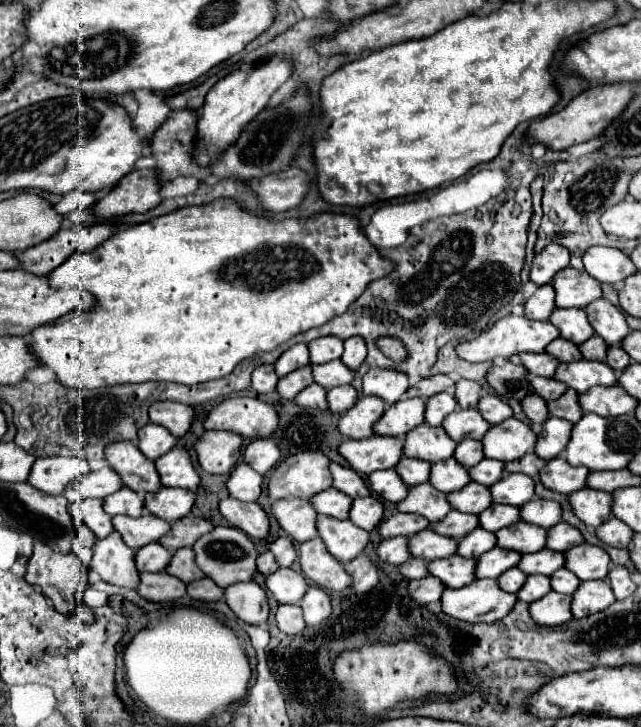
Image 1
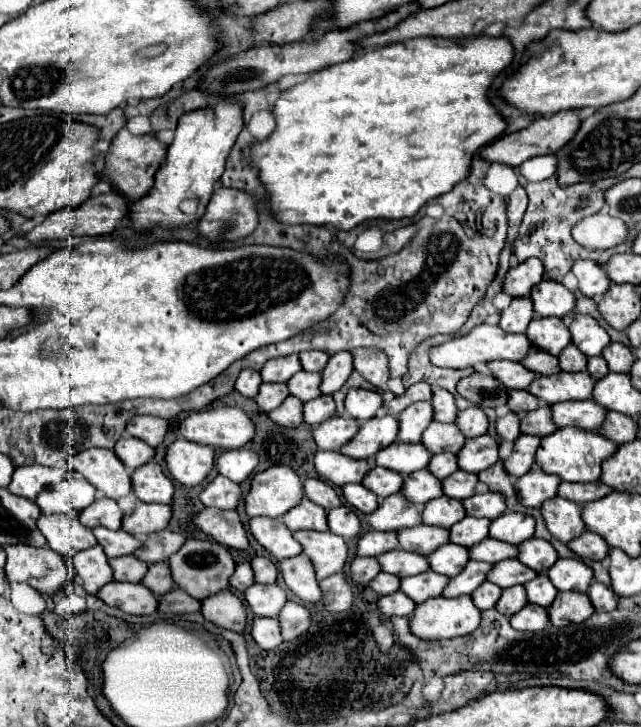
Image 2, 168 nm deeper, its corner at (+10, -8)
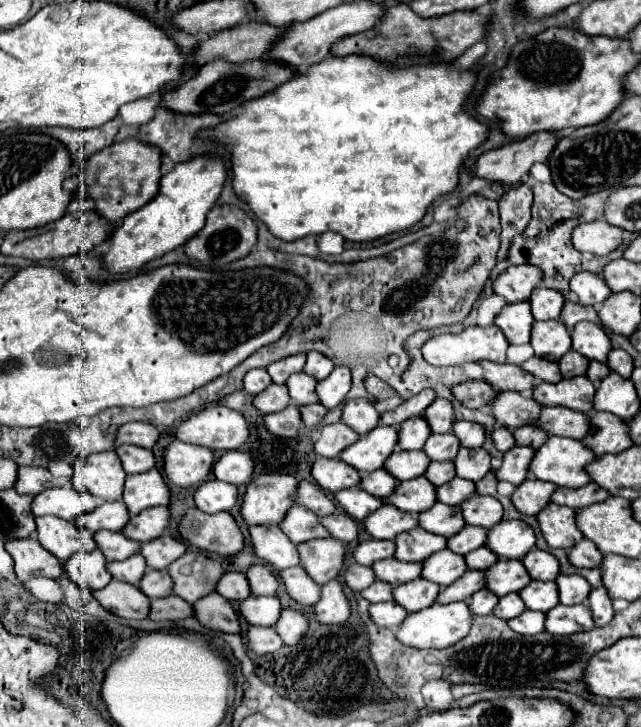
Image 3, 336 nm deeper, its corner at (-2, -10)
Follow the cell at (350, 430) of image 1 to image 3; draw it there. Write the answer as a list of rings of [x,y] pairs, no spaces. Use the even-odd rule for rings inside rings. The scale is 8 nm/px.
[[[344,422],[322,426],[320,428],[320,438],[314,442],[314,454],[324,456],[324,458],[338,458],[338,454],[354,444],[354,440],[360,438],[352,428],[348,428]]]

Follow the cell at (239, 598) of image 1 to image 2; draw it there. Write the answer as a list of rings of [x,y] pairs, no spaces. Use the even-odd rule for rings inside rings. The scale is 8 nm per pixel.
[[[224,590],[220,594],[214,594],[212,598],[202,600],[202,614],[216,626],[234,630],[238,634],[244,632],[248,622],[244,604],[230,590]]]

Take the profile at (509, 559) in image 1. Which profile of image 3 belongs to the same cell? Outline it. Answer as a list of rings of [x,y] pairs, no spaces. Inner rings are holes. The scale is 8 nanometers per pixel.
[[[466,570],[454,584],[446,586],[438,592],[436,604],[450,604],[450,602],[462,602],[468,600],[474,592],[484,588],[484,572],[480,570]]]

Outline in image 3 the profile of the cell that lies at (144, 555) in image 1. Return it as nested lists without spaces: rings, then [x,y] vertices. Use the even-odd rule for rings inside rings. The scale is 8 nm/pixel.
[[[132,554],[128,560],[108,562],[108,572],[112,574],[112,578],[136,586],[146,572],[146,564],[144,564],[144,558],[140,554]]]

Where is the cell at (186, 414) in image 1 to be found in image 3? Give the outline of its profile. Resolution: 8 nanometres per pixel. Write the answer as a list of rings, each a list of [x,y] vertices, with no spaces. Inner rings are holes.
[[[128,422],[128,424],[124,424],[124,426],[120,426],[116,430],[114,444],[116,446],[120,446],[120,444],[134,444],[134,446],[140,446],[140,448],[152,448],[158,438],[160,438],[160,432],[152,424]]]

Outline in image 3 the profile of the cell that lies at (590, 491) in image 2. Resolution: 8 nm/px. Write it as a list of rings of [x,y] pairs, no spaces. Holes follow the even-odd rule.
[[[588,482],[586,486],[576,488],[576,490],[572,490],[572,488],[570,490],[568,488],[556,488],[556,492],[552,494],[550,502],[560,504],[560,506],[568,506],[568,508],[574,508],[574,510],[580,510],[580,508],[586,508],[590,504],[604,502],[606,498],[608,498],[608,492],[598,488],[598,484]]]

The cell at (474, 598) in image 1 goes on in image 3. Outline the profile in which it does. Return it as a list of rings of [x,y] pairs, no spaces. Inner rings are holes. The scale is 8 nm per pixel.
[[[452,602],[444,606],[432,604],[430,608],[408,614],[394,634],[396,634],[396,640],[400,640],[404,646],[410,646],[410,648],[448,648],[468,634],[470,622],[472,622],[472,614],[468,612],[466,602]]]

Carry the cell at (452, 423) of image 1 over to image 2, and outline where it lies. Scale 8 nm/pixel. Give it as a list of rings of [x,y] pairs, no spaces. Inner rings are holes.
[[[432,422],[422,434],[422,442],[424,442],[424,446],[428,446],[428,450],[432,454],[440,454],[440,452],[456,454],[464,446],[466,436],[460,432],[460,428],[456,424]]]

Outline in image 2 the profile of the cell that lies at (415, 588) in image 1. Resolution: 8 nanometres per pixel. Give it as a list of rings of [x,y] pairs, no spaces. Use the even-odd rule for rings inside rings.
[[[396,592],[382,596],[378,600],[378,608],[386,616],[410,616],[416,610],[416,602],[412,602],[412,598],[408,598],[404,592]]]

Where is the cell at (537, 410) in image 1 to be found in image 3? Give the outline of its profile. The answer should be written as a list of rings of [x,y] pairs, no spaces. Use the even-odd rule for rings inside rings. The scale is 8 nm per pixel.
[[[500,426],[492,432],[492,442],[494,446],[500,450],[500,452],[506,452],[508,448],[514,446],[514,440],[512,440],[512,432],[508,432],[508,428]]]

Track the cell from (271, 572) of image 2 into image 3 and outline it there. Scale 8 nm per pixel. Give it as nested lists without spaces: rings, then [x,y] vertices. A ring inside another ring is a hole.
[[[266,564],[250,566],[246,570],[246,580],[250,584],[250,592],[256,596],[274,596],[276,588],[280,584],[276,574]]]

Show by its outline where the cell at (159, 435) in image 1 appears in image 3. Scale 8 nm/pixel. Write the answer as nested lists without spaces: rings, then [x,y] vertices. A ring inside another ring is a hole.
[[[124,444],[124,446],[116,448],[116,454],[118,454],[126,474],[142,474],[142,472],[148,472],[150,468],[154,468],[154,454],[146,448]]]

